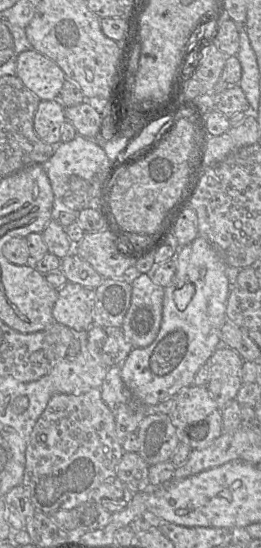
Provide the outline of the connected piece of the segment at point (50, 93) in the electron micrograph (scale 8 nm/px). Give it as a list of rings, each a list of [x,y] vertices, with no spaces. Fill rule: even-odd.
[[[34,49],[18,56],[16,75],[40,101],[59,99],[66,81],[57,63]]]

